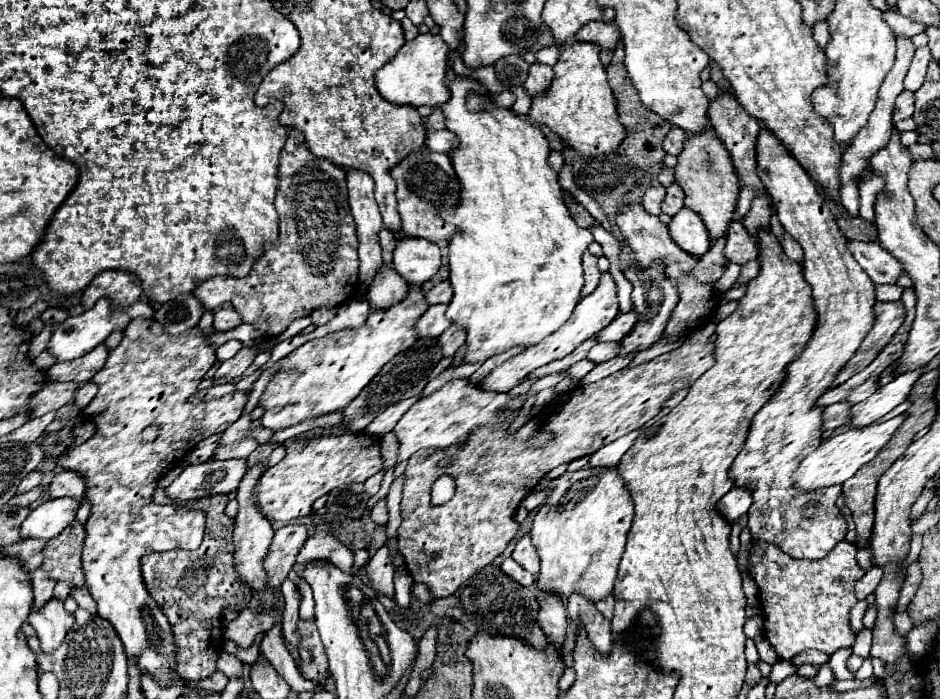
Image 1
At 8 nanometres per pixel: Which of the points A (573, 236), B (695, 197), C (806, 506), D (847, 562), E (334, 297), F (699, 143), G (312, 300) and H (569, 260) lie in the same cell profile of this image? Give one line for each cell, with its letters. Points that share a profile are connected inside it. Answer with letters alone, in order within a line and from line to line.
A H
B F
C
D
E G

